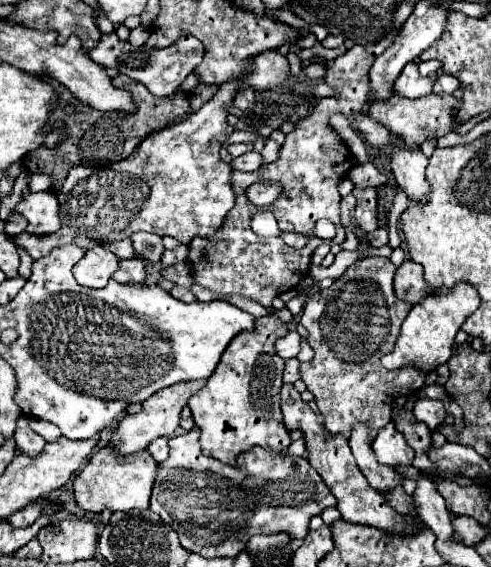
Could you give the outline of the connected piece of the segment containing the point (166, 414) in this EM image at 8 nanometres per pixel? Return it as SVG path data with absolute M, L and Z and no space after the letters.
M187 381L187 383L177 383L173 387L161 389L159 393L155 393L155 397L149 397L147 401L143 401L143 411L135 413L135 415L125 415L119 425L115 427L109 447L113 447L113 451L123 453L123 455L131 455L137 451L143 451L149 447L151 441L155 441L157 437L171 437L177 427L179 427L179 417L183 407L187 405L189 397L199 391L205 385L205 381Z

